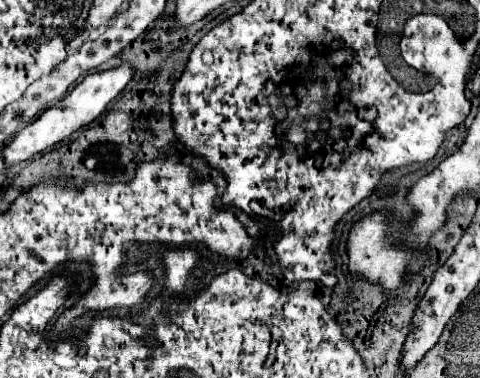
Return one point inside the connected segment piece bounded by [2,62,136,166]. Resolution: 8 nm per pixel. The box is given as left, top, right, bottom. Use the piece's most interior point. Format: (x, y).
(85, 103)

